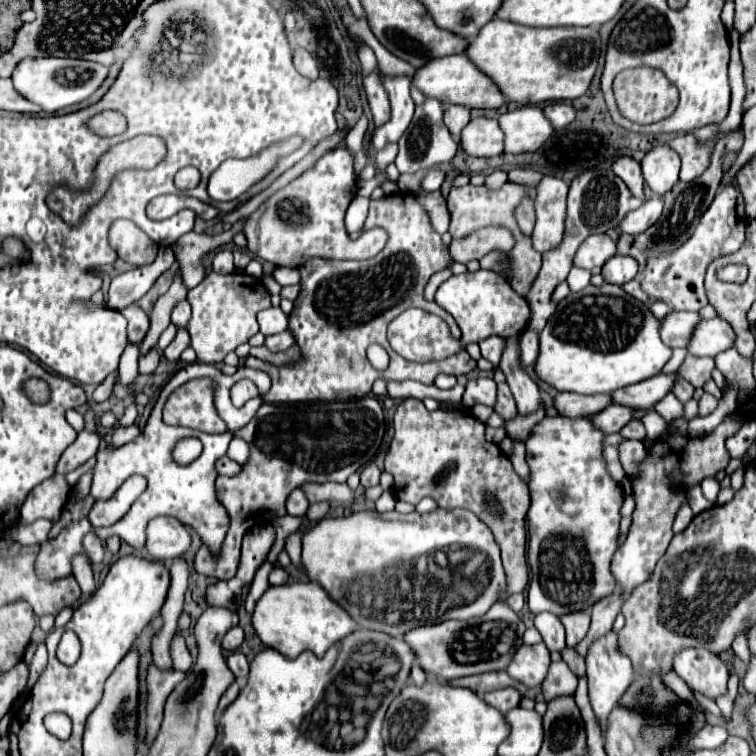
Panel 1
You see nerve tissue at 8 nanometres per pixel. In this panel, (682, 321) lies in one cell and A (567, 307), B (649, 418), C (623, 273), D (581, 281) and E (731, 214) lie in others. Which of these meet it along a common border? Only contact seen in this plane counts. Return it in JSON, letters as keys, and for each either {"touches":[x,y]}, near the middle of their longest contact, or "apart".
{"A":{"touches":[662,336]},"B":"apart","C":"apart","D":"apart","E":{"touches":[685,310]}}

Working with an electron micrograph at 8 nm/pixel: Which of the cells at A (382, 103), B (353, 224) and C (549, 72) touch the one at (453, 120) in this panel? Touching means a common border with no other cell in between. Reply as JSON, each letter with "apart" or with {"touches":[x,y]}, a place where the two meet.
{"A":"apart","B":"apart","C":"apart"}

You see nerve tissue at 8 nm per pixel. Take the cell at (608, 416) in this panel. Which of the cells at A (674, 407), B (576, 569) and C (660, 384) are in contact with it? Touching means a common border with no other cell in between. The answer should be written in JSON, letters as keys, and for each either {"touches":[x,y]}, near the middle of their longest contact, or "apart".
{"A":"apart","B":{"touches":[598,427]},"C":{"touches":[626,406]}}

